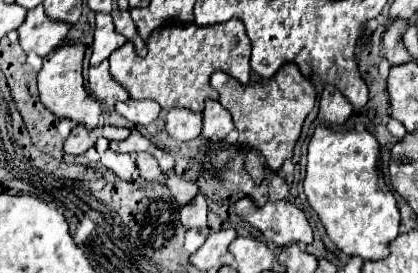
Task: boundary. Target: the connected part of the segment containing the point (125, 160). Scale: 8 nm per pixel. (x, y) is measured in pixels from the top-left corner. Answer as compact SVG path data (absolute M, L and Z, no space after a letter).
M100 138L96 140L96 150L100 154L100 162L110 168L116 176L124 178L124 180L130 180L134 176L134 170L136 170L136 160L132 154L118 154L118 152L112 152L108 148L108 140L106 138Z

